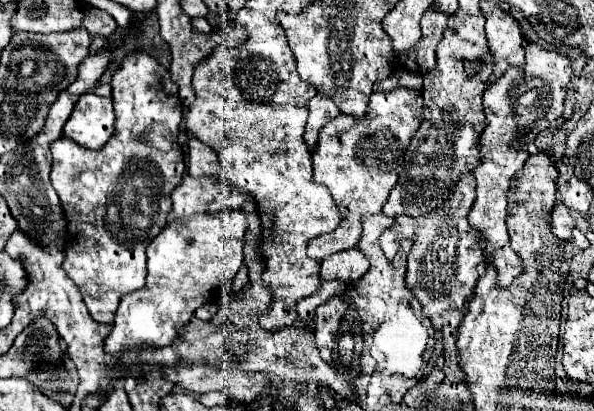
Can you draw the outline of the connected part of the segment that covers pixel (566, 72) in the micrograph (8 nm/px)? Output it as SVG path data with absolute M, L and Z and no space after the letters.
M527 39L523 43L523 49L527 63L523 67L509 67L483 93L485 117L489 121L489 127L485 127L481 135L481 163L473 169L473 175L477 179L477 197L469 211L469 223L473 223L473 227L477 227L485 237L483 251L495 265L499 287L509 287L511 281L521 273L521 263L509 245L509 233L505 225L509 183L529 157L527 145L541 131L545 131L551 121L561 117L563 101L573 77L573 67L567 55L547 51Z

